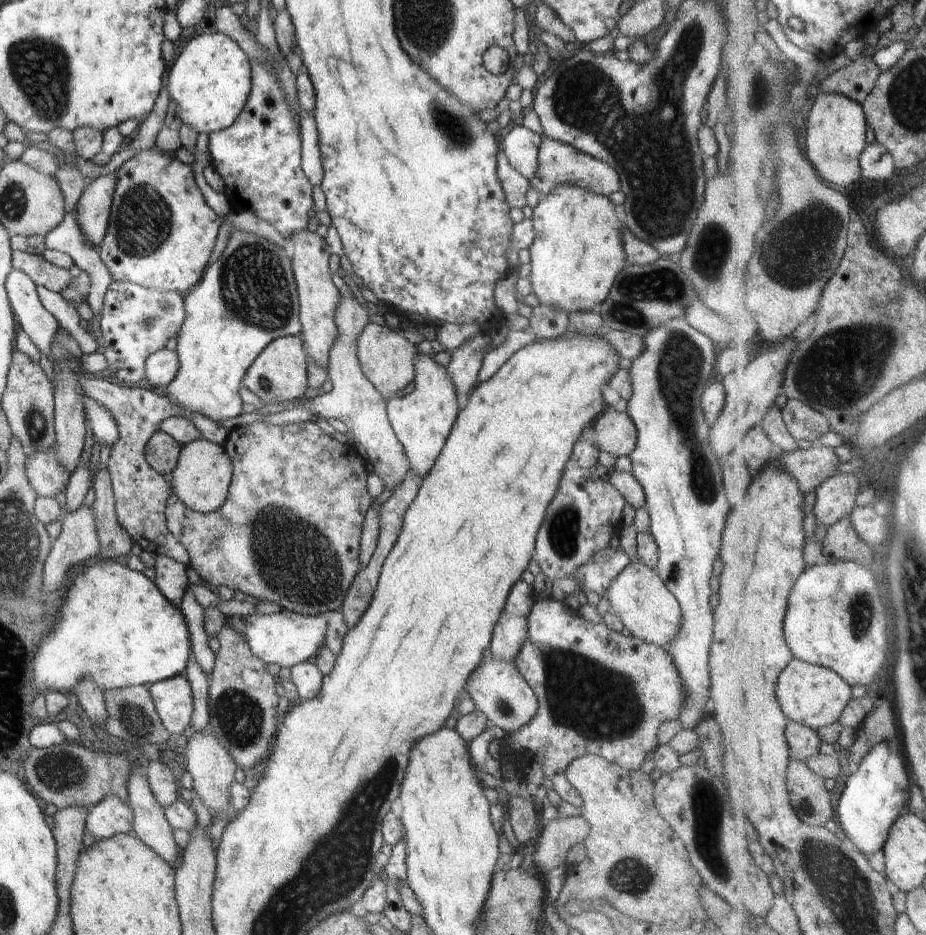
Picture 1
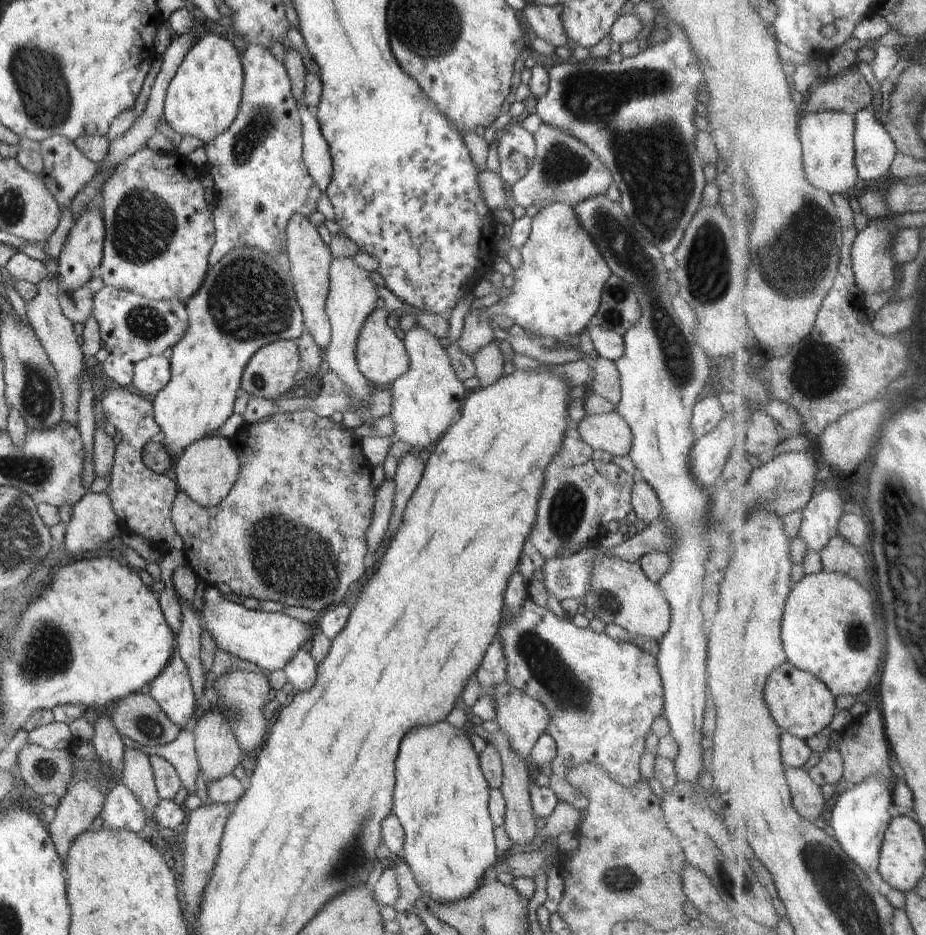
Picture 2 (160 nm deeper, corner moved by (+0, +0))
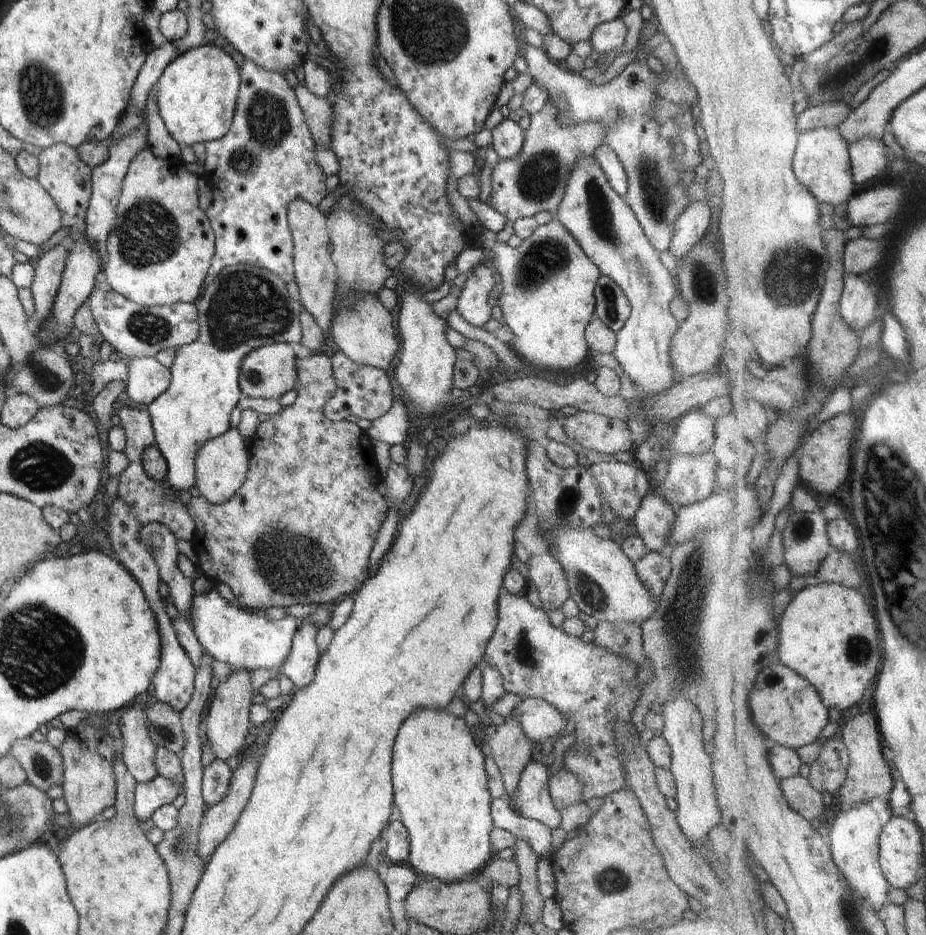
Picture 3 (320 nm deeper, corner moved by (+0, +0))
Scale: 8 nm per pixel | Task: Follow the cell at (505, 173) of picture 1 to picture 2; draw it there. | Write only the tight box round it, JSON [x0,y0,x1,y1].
[477,169,514,212]

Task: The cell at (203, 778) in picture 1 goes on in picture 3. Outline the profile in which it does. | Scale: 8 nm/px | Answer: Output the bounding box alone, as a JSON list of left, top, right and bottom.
[203,669,254,762]

